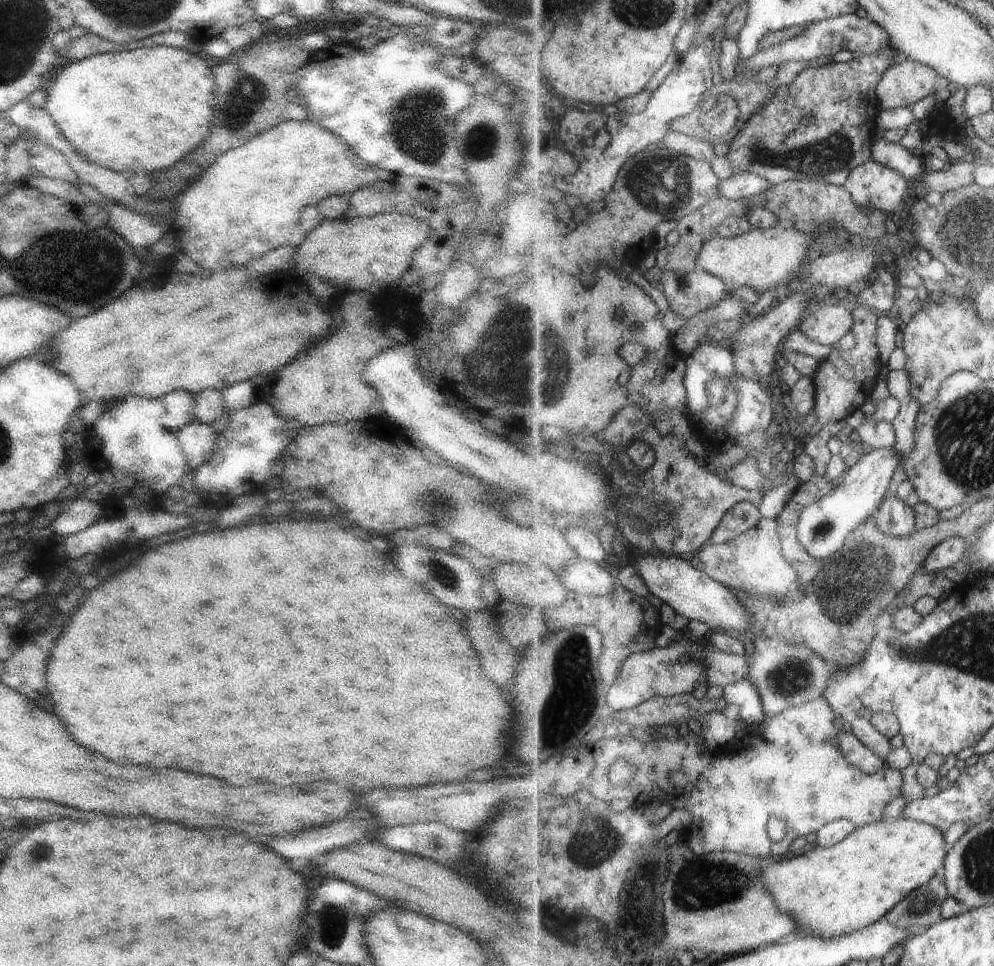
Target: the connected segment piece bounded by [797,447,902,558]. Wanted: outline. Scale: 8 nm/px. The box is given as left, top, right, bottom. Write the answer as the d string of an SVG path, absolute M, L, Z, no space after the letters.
M897 448L873 449L869 454L861 458L843 474L837 482L835 489L830 490L829 494L823 496L821 500L809 504L801 512L799 520L799 540L807 548L809 554L815 558L827 558L845 546L848 538L853 532L875 516L877 510L881 510L881 504L887 498L887 488L889 482L895 474L895 470L901 466L902 456Z

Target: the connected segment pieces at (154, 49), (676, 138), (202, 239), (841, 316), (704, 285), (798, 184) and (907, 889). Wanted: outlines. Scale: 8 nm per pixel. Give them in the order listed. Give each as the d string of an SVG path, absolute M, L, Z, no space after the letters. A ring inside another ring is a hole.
M151 46L99 53L64 65L48 86L43 110L73 150L119 174L161 172L203 144L218 105L211 61L178 47Z
M669 131L661 140L663 149L673 148L673 152L679 154L689 154L701 160L713 162L718 156L715 154L714 144L704 141L703 139L692 137L683 133Z
M307 118L301 121L287 119L252 136L240 147L225 152L191 181L177 201L173 232L179 238L181 252L201 269L216 271L245 267L250 260L261 258L282 244L299 244L304 236L299 217L305 206L315 207L325 197L333 195L348 198L356 190L371 186L377 180L375 170L350 150L337 134L321 128L321 124Z
M849 301L838 305L821 305L803 317L799 329L811 340L824 348L839 342L847 332L853 330L852 304Z
M701 266L687 271L663 271L661 283L670 309L686 320L719 304L729 294L725 281Z
M789 180L785 183L773 185L766 192L764 206L773 212L779 222L794 224L799 230L807 231L809 228L825 226L830 220L843 226L849 234L860 236L863 241L873 238L885 239L887 233L887 218L889 214L877 208L863 208L852 201L852 197L845 186L830 184L817 180Z
M899 816L859 828L837 846L817 846L801 856L769 864L763 872L763 882L775 896L777 906L785 914L795 916L803 930L821 936L837 936L867 928L887 916L903 898L937 876L939 868L944 868L948 854L945 834L937 826Z

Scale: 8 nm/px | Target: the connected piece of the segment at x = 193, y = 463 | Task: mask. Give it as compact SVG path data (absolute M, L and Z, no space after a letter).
M197 419L181 427L177 436L190 473L215 450L215 432L210 425L200 423Z

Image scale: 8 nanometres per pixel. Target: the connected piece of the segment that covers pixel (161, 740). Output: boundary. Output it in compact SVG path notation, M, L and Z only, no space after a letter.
M281 520L281 522L261 522L252 524L246 521L241 525L226 529L213 529L199 534L191 534L185 538L179 538L175 542L167 542L157 546L155 550L147 552L133 566L127 570L117 572L109 582L99 584L93 592L89 590L81 598L79 610L71 616L65 632L61 633L59 640L53 645L53 650L49 653L49 660L46 666L47 690L49 698L55 706L55 714L63 718L67 732L77 740L77 744L83 744L85 748L89 746L93 752L117 762L117 764L145 764L149 768L179 768L185 772L195 772L195 774L207 774L219 780L225 780L227 784L244 787L255 783L273 782L275 786L289 786L295 782L317 782L317 780L335 780L337 784L343 784L355 792L371 792L374 789L389 788L411 788L411 786L424 786L425 784L435 784L435 782L462 782L467 779L467 774L478 768L491 768L493 762L501 760L509 742L509 728L511 728L511 712L509 708L508 694L504 689L500 689L497 684L483 674L477 658L477 652L473 649L465 629L457 614L449 614L445 605L438 602L423 586L409 584L401 576L401 572L391 566L391 560L377 552L369 542L363 542L355 538L351 532L345 532L341 526L337 526L331 520Z

